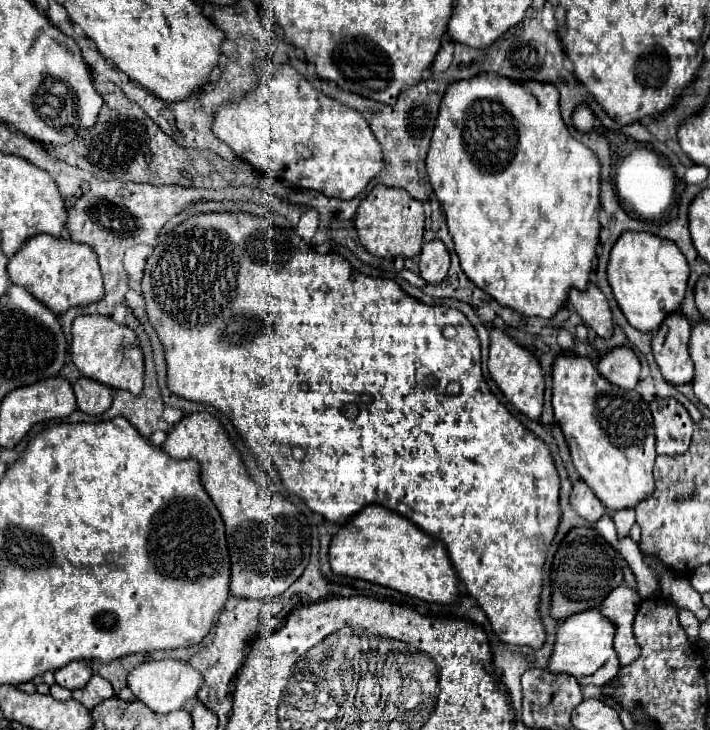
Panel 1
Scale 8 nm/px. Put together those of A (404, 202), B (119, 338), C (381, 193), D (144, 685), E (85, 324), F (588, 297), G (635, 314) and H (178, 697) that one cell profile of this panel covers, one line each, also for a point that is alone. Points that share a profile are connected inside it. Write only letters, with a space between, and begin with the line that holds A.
A C
B E
D H
F
G

